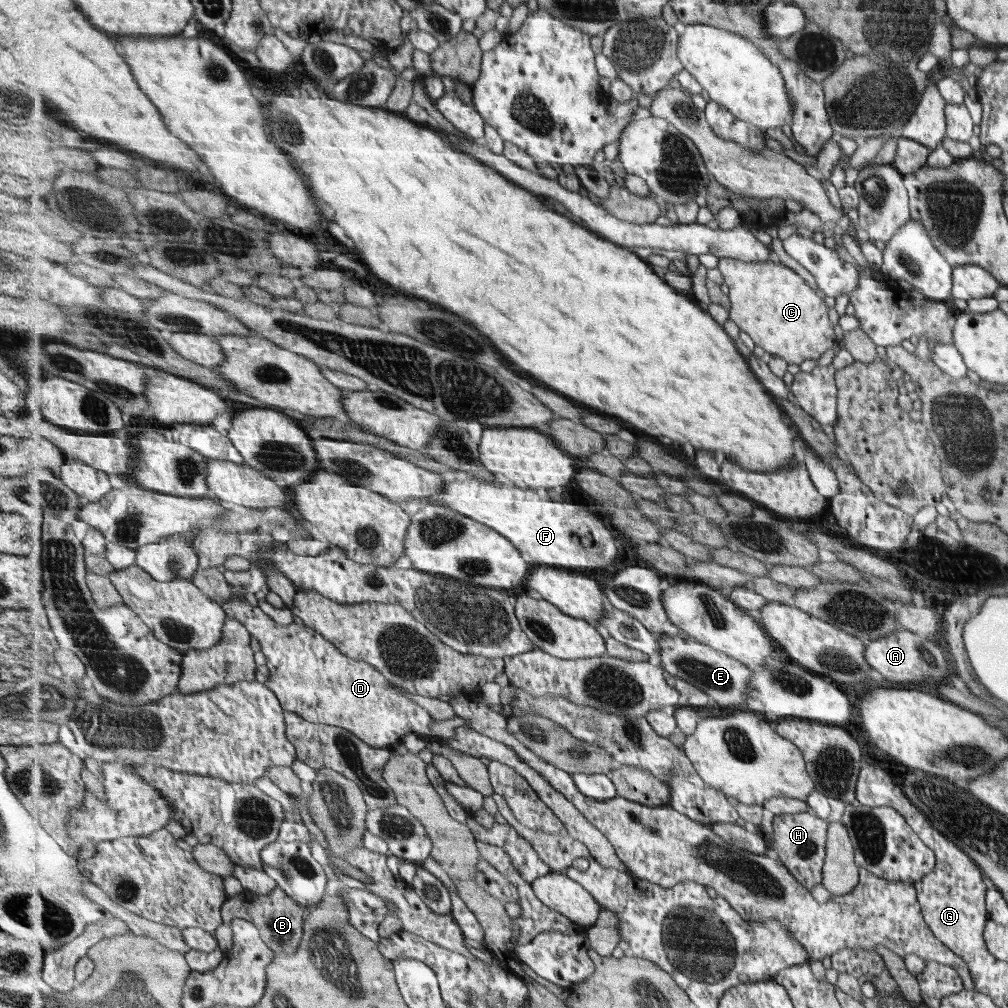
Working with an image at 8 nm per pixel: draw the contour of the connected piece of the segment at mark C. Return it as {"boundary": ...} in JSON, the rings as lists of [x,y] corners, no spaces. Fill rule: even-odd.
{"boundary":[[[736,258],[720,259],[718,268],[729,288],[730,319],[767,355],[773,354],[788,364],[799,365],[805,360],[821,358],[836,346],[835,328],[829,320],[825,299],[795,270],[780,261],[745,262]]]}

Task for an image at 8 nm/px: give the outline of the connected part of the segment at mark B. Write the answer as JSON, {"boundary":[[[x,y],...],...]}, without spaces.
{"boundary":[[[275,887],[268,895],[243,892],[225,899],[221,906],[221,920],[223,924],[216,930],[215,935],[220,942],[220,948],[226,952],[234,947],[232,921],[245,919],[255,923],[259,927],[262,939],[276,952],[276,954],[288,954],[291,956],[298,952],[299,945],[304,937],[305,910],[294,898],[291,898],[281,887]]]}

